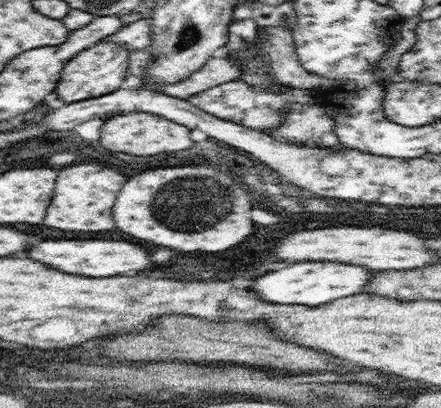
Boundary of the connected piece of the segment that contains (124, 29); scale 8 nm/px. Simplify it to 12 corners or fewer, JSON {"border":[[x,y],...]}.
{"border":[[149,19],[123,25],[102,38],[130,52],[150,50],[152,27]]}

